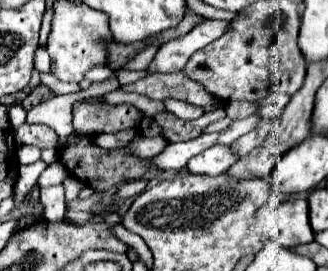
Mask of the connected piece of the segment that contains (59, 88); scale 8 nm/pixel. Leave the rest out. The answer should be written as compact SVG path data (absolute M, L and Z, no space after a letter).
M40 73L40 81L42 81L42 83L44 83L48 89L51 89L53 92L55 92L56 95L81 91L78 83L73 84L62 82L56 79L54 75L50 75L50 73Z

